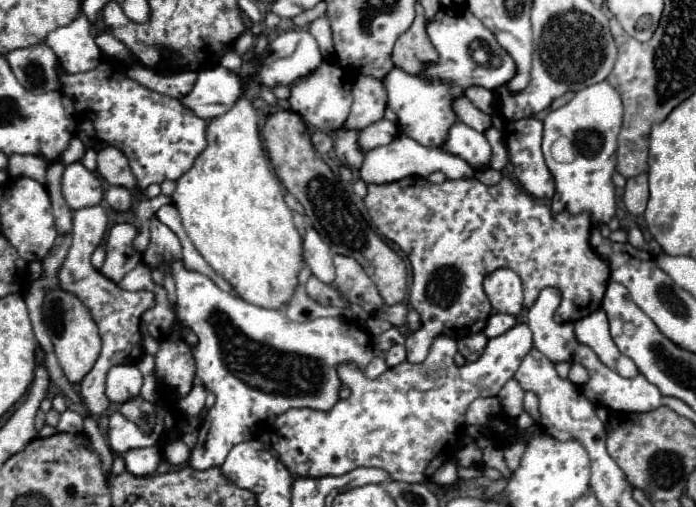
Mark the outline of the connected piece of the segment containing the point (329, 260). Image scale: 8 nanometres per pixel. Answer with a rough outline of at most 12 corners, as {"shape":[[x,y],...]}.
{"shape":[[313,227],[305,231],[305,263],[323,283],[335,281],[333,253]]}

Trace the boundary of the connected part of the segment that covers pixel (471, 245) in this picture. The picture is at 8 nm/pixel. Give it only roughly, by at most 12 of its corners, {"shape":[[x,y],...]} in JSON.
{"shape":[[513,179],[367,185],[411,261],[421,363],[481,333],[481,283],[513,269],[555,321],[601,307],[591,215],[551,215]]}

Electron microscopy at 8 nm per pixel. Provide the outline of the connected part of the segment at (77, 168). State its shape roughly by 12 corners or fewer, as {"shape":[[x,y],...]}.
{"shape":[[81,161],[63,173],[63,197],[73,211],[99,205],[101,179]]}

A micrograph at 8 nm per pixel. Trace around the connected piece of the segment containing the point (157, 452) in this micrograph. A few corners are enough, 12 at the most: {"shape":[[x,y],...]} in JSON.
{"shape":[[159,447],[131,449],[129,473],[151,475],[161,461]]}

